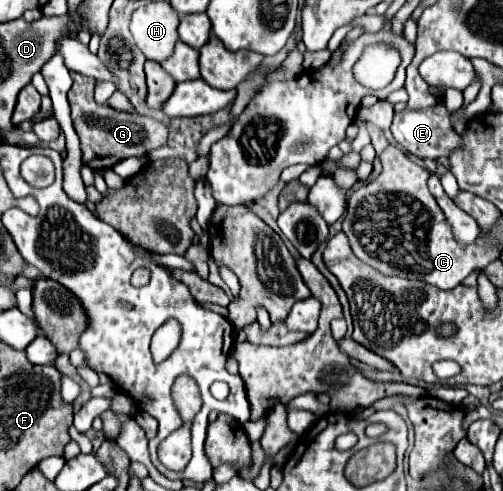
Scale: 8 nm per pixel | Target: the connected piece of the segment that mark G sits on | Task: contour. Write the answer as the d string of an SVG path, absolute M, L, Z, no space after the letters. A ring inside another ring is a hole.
M73 74L73 88L69 90L69 104L71 104L71 118L73 126L81 140L81 152L83 152L83 164L89 164L93 158L103 158L103 168L111 168L123 158L131 156L145 156L155 148L161 148L167 144L169 130L159 120L139 116L139 114L127 114L113 110L109 106L99 106L93 100L93 88L95 78L87 78L83 74Z

